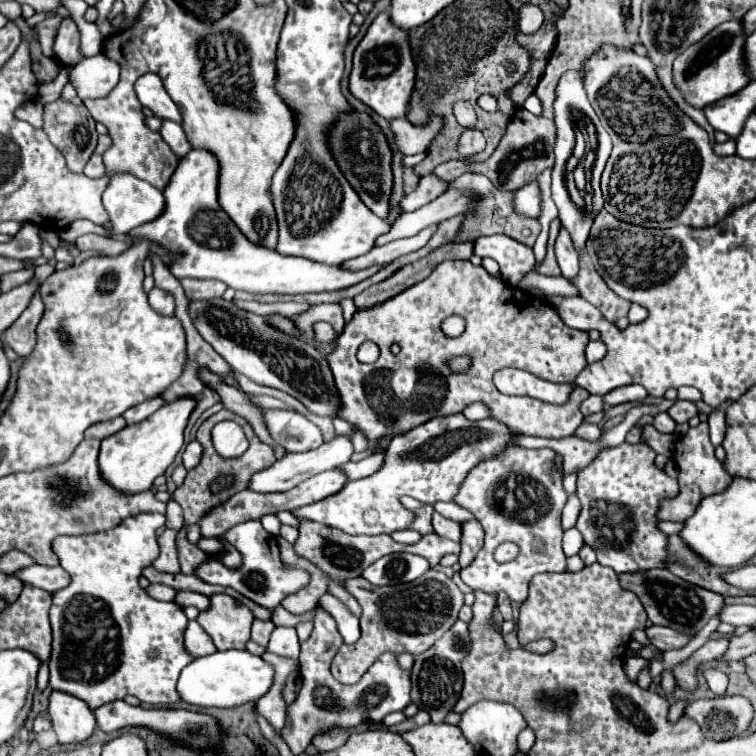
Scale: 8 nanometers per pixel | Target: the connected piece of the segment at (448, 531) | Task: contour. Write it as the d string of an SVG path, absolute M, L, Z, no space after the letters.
M435 513L433 515L433 527L435 527L435 533L437 535L443 535L443 537L453 539L453 541L461 541L461 523L449 521L443 515Z

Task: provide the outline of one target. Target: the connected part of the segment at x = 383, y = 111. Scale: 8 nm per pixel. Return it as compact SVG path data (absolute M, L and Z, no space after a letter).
M379 13L355 49L353 71L349 75L349 91L361 103L371 107L377 115L391 121L397 117L405 117L409 109L413 81L415 81L415 65L407 41L407 31L395 27L389 21L387 13Z

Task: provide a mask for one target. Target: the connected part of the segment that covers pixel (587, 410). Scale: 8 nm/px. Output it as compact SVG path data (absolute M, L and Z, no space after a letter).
M589 395L583 405L581 405L581 413L583 415L591 415L591 413L601 413L603 411L603 399L599 395Z

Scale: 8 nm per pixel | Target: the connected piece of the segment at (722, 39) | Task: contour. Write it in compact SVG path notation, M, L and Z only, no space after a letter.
M727 21L679 53L673 63L673 83L681 91L683 99L695 109L705 109L707 105L741 91L749 83L749 77L743 73L743 45L745 33L741 21Z

